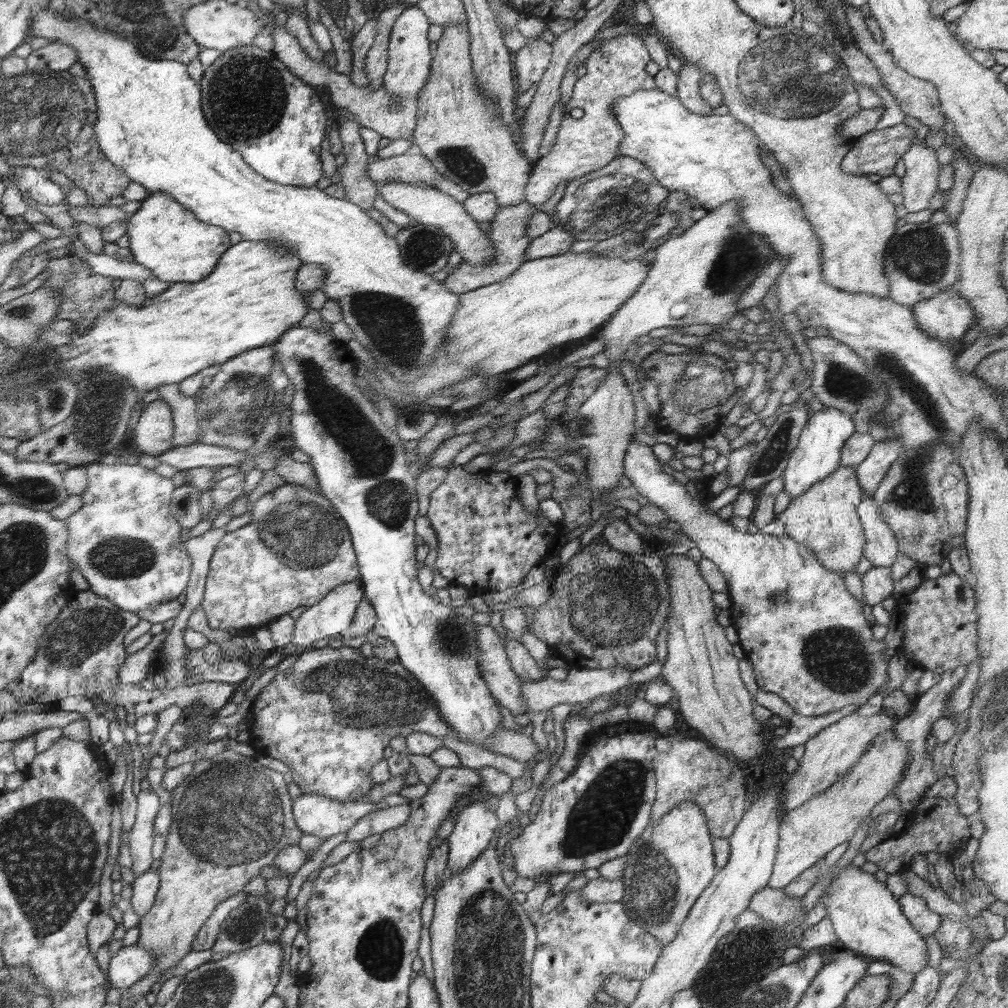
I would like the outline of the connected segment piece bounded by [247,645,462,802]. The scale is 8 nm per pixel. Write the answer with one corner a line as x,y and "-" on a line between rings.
331,645
322,649
311,649
310,651
301,651
299,657
286,670
279,673
276,677
260,691
258,698
253,702
249,709
249,723
247,732
250,733
250,739
248,741
257,754
265,755
276,760
282,761
289,770
291,770
294,784
298,784
304,793
318,793
322,796
333,798
342,802
346,801
366,801
366,794
372,786
374,786
373,779
368,778
368,774
371,774
374,766
381,763
384,758
384,748
388,746
388,742
392,742
394,736
410,736
414,732
429,733
432,736
442,738
442,736
452,736
456,740
462,741
462,737
450,727
449,722
446,722
442,717
442,712
438,709
438,705
434,703
434,698
430,697
430,692
426,692
426,689
422,687
422,684
418,682
417,678
414,678
413,673
410,673
408,669
404,668
397,660
390,662
387,660
380,660
374,656
364,657
360,652
360,649
348,646
335,646

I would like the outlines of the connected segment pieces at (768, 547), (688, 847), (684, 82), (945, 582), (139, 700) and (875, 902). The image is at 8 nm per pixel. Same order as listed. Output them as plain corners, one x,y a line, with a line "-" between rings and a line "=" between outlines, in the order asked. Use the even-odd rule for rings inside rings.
634,440
632,444
629,444
629,448
625,454
625,474
626,477
632,482
633,486
637,488
637,491
648,498
649,502
659,506
662,510
665,510
667,514
667,521
674,521
681,526
683,532
687,534
692,541
696,542
696,547
702,552
703,559
712,560
715,566
718,566
719,571
725,576
728,584
727,593
730,596
731,605
728,608
731,616
731,624
737,630
739,636
739,642
743,652
748,660
752,662
754,666
754,673
756,674
756,682
758,688
766,692
772,692
775,696
783,699
797,714
801,716
816,717
820,714
830,714
838,711
850,704
858,705
862,707
868,703
869,699
875,696
886,683
886,676
888,676
888,659
884,658
884,650
886,650
886,644
883,640
874,640
872,636
872,628
870,624
866,622
866,616
862,612
864,608
864,602
858,602
844,586
844,580
840,578
840,575
836,572
832,572
829,568
826,568
824,563
820,561
820,557
816,555
808,546
800,544
793,537
788,536
786,533
774,537
773,535
765,535
760,531
755,534
748,532
736,531
736,528
732,526
730,521
726,521
718,515
715,511
706,510
704,503
701,499
693,499
686,493
686,484
678,484
672,476
666,476
662,472
662,463
654,454
652,454
652,447
648,444
644,445
641,441
=
686,802
672,809
658,823
651,823
628,852
628,862
622,878
625,882
625,895
621,903
638,924
657,937
662,947
677,938
693,904
716,878
718,868
713,853
713,837
709,831
709,820
702,813
702,806
696,805
696,802
=
682,61
680,73
677,76
677,97
690,112
701,115
713,113
713,107
701,95
700,84
703,77
702,69
694,63
=
951,572
941,574
935,579
924,578
922,584
911,592
897,599
897,608
904,612
904,637
899,651
904,655
912,652
914,663
920,664
926,671
942,674
957,667
966,667
977,659
978,652
978,613
975,611
977,600
972,584
=
90,589
80,590
72,600
61,610
58,618
46,628
46,632
42,635
41,642
37,648
37,656
29,667
21,673
19,680
10,684
8,689
16,696
22,705
31,707
56,706
56,704
67,696
84,695
91,702
99,700
110,706
123,706
128,714
134,714
136,717
144,717
145,715
156,715
171,706
178,706
182,710
198,701
205,702
206,705
218,712
226,704
232,701
237,686
225,683
202,682
194,684
194,686
182,685
176,688
165,688
162,690
144,690
140,685
136,687
128,687
120,685
118,679
118,670
124,664
127,652
124,652
124,636
130,628
134,628
138,624
138,615
135,612
126,612
121,609
114,601
108,600
106,597
98,596
97,593
=
850,863
840,869
821,897
826,898
827,894
826,917
833,922
837,938
848,951
853,951
858,957
884,960
908,974
916,975
929,966
926,938
914,928
897,897
884,882
876,881
874,874
866,873
861,867
853,867

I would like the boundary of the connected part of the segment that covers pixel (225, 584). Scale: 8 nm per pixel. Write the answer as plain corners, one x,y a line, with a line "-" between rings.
285,483
254,502
252,521
249,524
232,532
225,533
221,538
217,546
217,551
211,558
201,607
205,610
208,624
212,630
229,631
230,628
234,628
234,630
243,630
243,632
246,632
246,630
253,631
259,627
267,626
278,616
288,614
294,608
298,608
298,606
311,607
320,603
333,588
336,588
340,584
352,582
358,578
360,578
360,568
357,563
356,550
353,548
351,533
345,520
342,520
340,513
333,503
321,493
310,490
305,486

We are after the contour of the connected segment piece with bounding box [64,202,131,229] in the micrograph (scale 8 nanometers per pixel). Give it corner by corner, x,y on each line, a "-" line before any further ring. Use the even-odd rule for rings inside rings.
64,203
68,206
68,212
74,222
80,222
80,224
88,224
100,228
105,228
112,222
118,222
118,220
128,221
130,214
122,211
120,207
116,206
84,206
78,207

